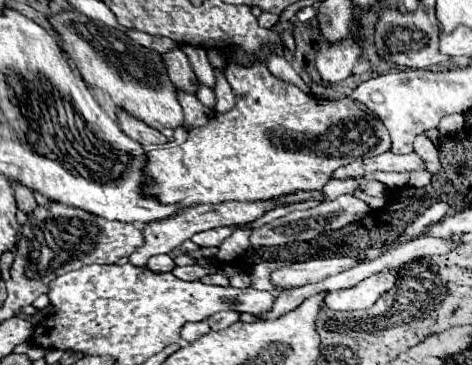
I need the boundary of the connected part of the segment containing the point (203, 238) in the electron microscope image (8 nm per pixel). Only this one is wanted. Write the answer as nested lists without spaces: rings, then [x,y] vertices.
[[[216,227],[216,229],[208,229],[208,231],[202,231],[202,233],[194,235],[192,241],[200,247],[218,247],[232,233],[234,233],[232,227]]]

